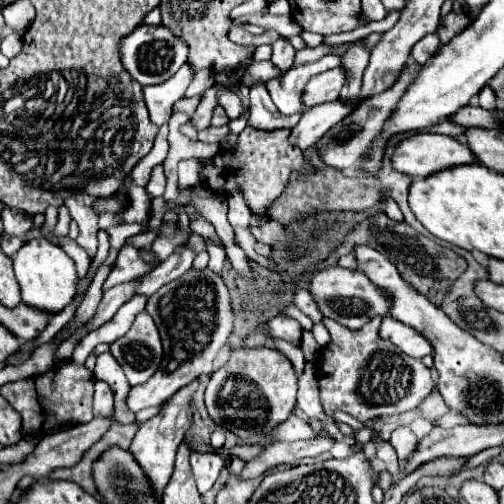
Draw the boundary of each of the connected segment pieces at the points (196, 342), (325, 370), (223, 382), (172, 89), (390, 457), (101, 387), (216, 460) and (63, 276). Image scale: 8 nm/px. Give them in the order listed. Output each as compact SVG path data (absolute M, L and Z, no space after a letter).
M210 269L188 271L180 279L160 287L148 299L146 311L160 329L166 357L162 359L158 371L146 383L130 387L126 397L126 407L134 415L146 407L160 407L180 387L188 385L202 373L210 373L212 363L218 351L226 345L234 325L234 309L228 287L224 285L222 277L212 273Z
M322 319L330 331L330 343L320 353L318 387L320 403L330 419L334 419L334 411L344 411L362 423L374 417L398 415L418 407L434 389L434 379L430 387L430 369L420 359L406 355L394 343L378 337L380 321L370 319L362 329L352 331L332 319Z
M238 345L230 349L230 359L212 373L206 387L206 409L216 425L232 431L240 439L248 439L252 433L262 435L284 423L296 407L296 391L298 379L286 355L266 345Z
M184 65L166 83L160 83L154 87L142 87L144 103L150 113L150 121L156 127L162 127L164 123L168 123L168 119L172 115L172 111L170 111L172 105L184 97L190 81L192 81L192 69L188 65Z
M377 430L373 431L372 441L376 447L376 457L384 461L386 470L391 474L394 482L396 482L398 480L400 470L395 449L389 441L383 441L378 438Z
M98 381L96 383L96 393L94 393L94 413L96 415L106 415L112 411L114 407L114 393L112 393L112 387L106 383L106 381Z
M192 453L192 455L190 455L190 465L192 465L192 473L194 473L194 477L196 477L198 491L200 491L200 493L206 493L206 491L214 485L220 469L224 467L224 461L222 461L218 455Z
M38 239L26 241L14 257L14 273L22 289L22 301L26 305L44 311L52 311L52 313L62 311L76 293L78 277L74 271L74 261L50 241L38 241Z

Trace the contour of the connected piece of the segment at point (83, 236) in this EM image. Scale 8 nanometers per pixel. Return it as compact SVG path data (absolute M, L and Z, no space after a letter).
M78 193L78 195L68 197L64 203L70 209L72 219L80 227L80 237L76 239L76 243L88 253L90 259L94 259L96 233L98 233L98 213L94 209L94 197L86 195L86 193Z

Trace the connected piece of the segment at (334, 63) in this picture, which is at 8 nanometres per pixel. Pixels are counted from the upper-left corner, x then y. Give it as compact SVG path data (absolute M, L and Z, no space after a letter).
M326 55L314 63L292 67L282 77L270 79L266 83L266 89L268 89L268 93L280 113L284 113L284 115L304 113L308 109L308 107L302 107L302 89L306 87L306 83L314 75L320 75L320 73L334 69L334 67L340 67L340 65L342 65L340 55Z

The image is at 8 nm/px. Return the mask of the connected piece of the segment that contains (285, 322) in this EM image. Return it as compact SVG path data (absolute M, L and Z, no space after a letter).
M276 315L272 319L268 319L268 329L272 335L284 339L284 341L300 341L302 337L302 325L296 321L296 319L288 319L288 317L282 317L282 315Z

